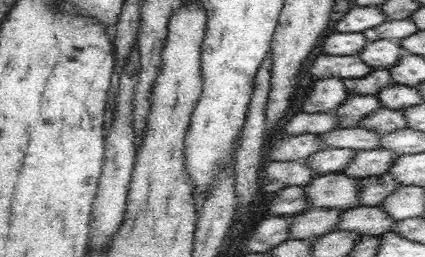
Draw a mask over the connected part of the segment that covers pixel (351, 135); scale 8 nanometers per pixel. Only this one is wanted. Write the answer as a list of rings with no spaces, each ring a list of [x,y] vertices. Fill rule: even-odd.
[[[338,128],[336,131],[320,135],[327,147],[339,149],[352,149],[355,151],[369,151],[369,149],[381,149],[381,142],[374,129]]]

